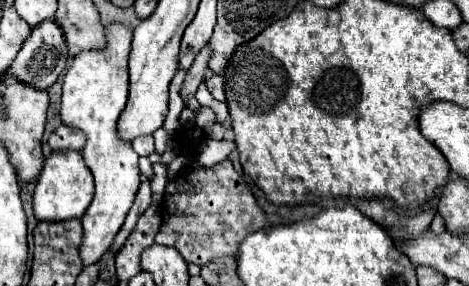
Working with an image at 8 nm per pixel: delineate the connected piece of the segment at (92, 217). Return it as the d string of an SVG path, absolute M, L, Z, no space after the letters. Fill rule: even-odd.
M111 22L105 26L107 46L103 50L81 52L73 58L63 82L63 100L61 100L61 120L67 126L81 128L87 136L87 144L83 148L83 158L95 178L95 198L87 212L83 214L83 240L79 248L79 256L83 266L91 266L101 260L101 256L111 248L115 234L125 222L129 208L133 206L139 180L139 156L133 152L131 144L123 142L117 134L117 120L125 108L127 92L129 92L129 72L127 60L131 52L133 32L123 28L119 22Z

